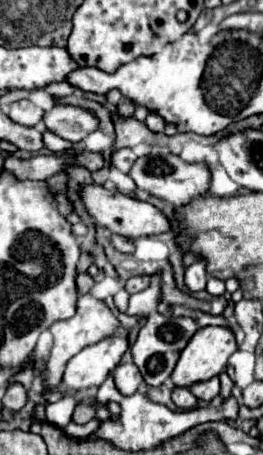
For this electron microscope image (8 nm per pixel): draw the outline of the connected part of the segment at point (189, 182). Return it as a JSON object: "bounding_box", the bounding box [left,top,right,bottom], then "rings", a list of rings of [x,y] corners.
{"bounding_box":[129,153,211,207],"rings":[[[151,153],[145,157],[139,157],[131,171],[129,177],[135,181],[135,185],[141,191],[151,193],[153,197],[171,201],[175,207],[189,203],[193,197],[203,195],[209,191],[209,183],[211,183],[211,171],[207,165],[203,163],[183,163],[181,157],[171,155],[171,153]]]}

